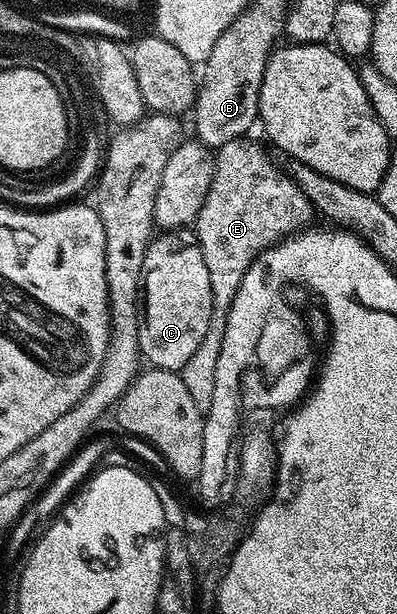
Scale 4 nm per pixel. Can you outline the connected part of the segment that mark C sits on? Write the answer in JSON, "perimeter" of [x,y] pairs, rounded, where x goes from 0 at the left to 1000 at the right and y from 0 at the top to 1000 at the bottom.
{"perimeter":[[[476,370],[390,383],[368,401],[353,464],[348,572],[365,591],[456,607],[463,590],[474,590],[494,564],[514,557],[531,518],[534,459],[524,453],[524,433],[514,433],[496,383]]]}

